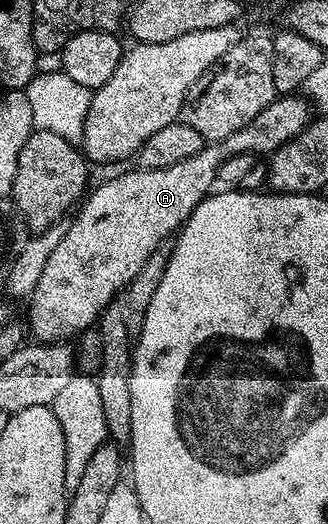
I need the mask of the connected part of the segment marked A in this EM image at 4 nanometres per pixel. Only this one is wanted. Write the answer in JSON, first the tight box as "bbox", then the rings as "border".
{"bbox":[29,94,310,343],"border":[[[296,94],[277,97],[260,116],[240,128],[240,132],[203,145],[202,150],[188,156],[188,160],[168,164],[163,170],[133,168],[127,174],[108,179],[95,190],[93,187],[81,203],[82,211],[80,206],[73,215],[74,223],[66,226],[64,240],[60,240],[52,256],[48,256],[48,264],[44,264],[44,272],[40,272],[40,280],[29,296],[30,330],[34,338],[39,343],[61,343],[89,331],[106,306],[125,291],[132,276],[144,268],[144,260],[148,260],[159,244],[167,241],[215,189],[218,166],[234,154],[272,154],[310,124],[310,110],[305,97]]]}

